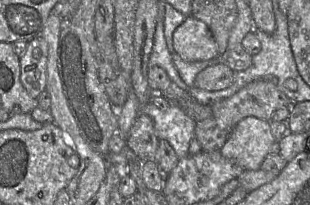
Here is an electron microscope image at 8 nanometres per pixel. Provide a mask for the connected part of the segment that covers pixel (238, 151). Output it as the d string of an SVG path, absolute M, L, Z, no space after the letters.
M248 116L234 127L220 152L244 171L258 170L267 155L277 149L277 142L271 121Z

